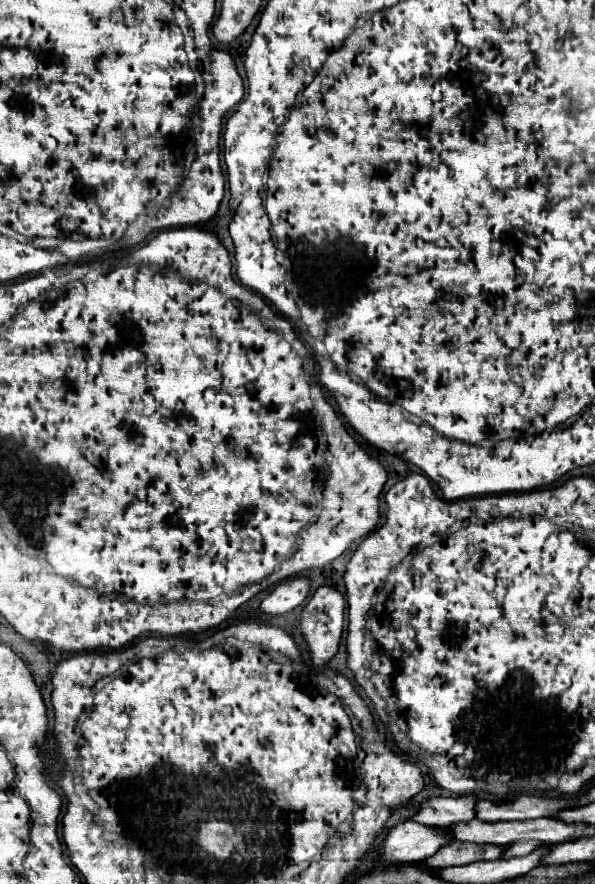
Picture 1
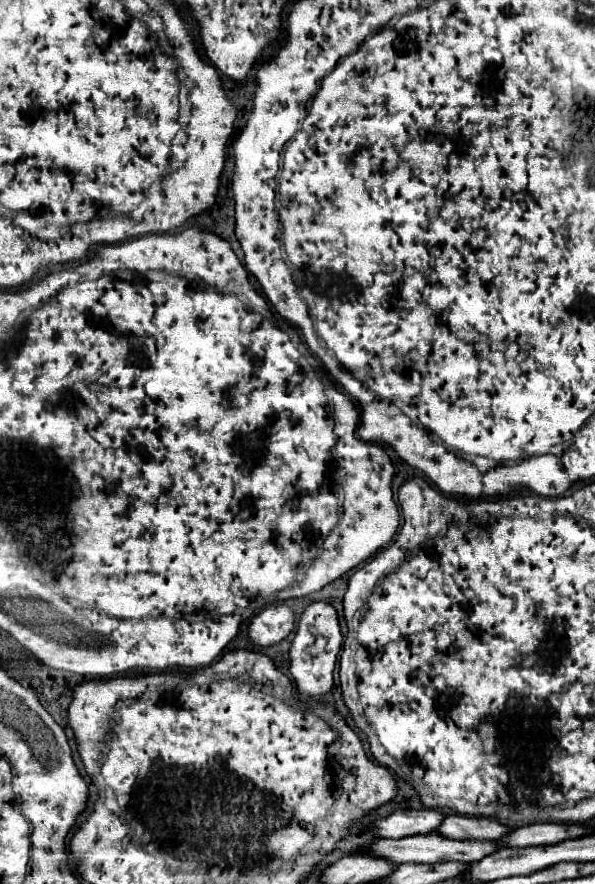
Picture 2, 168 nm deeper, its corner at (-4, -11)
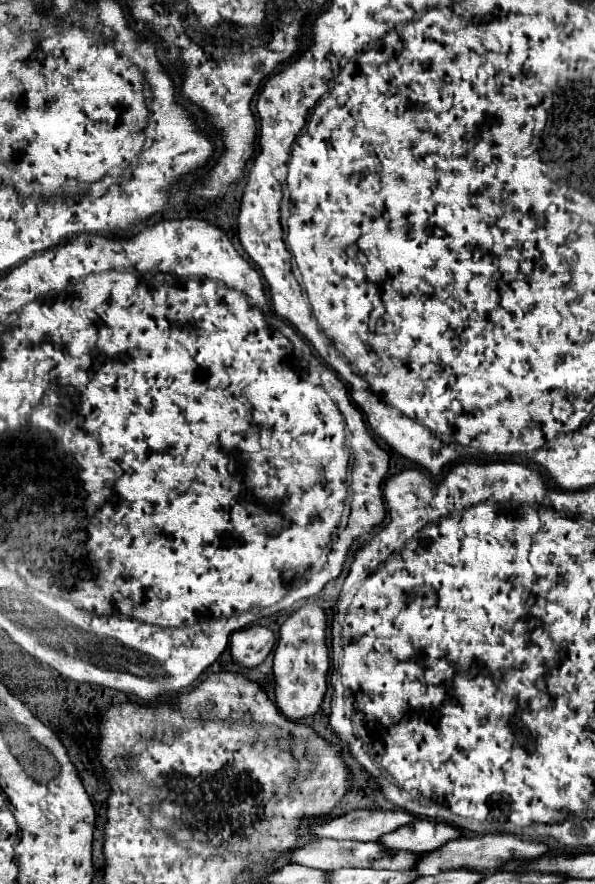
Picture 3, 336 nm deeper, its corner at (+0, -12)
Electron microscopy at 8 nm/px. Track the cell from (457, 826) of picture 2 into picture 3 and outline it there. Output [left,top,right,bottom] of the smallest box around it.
[379,819,463,853]

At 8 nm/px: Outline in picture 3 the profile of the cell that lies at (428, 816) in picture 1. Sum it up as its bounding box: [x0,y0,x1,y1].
[311,809,417,841]

